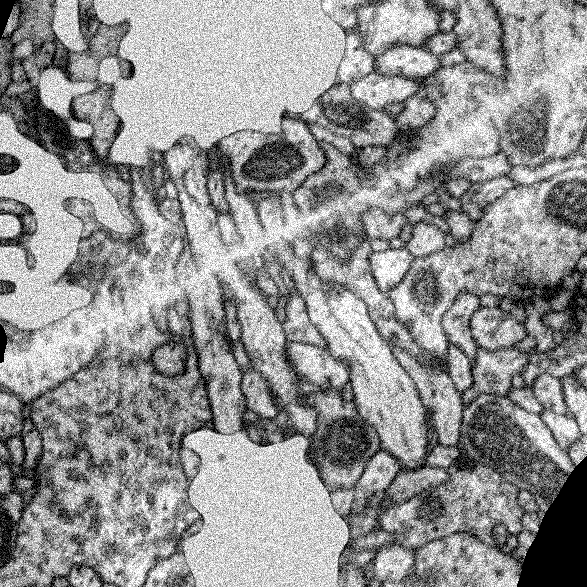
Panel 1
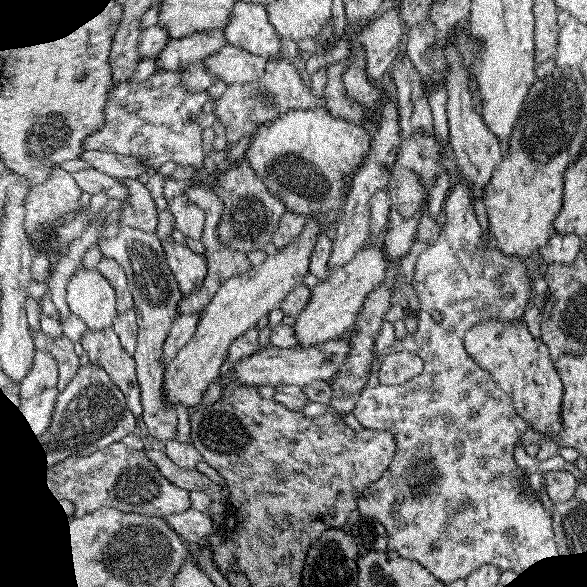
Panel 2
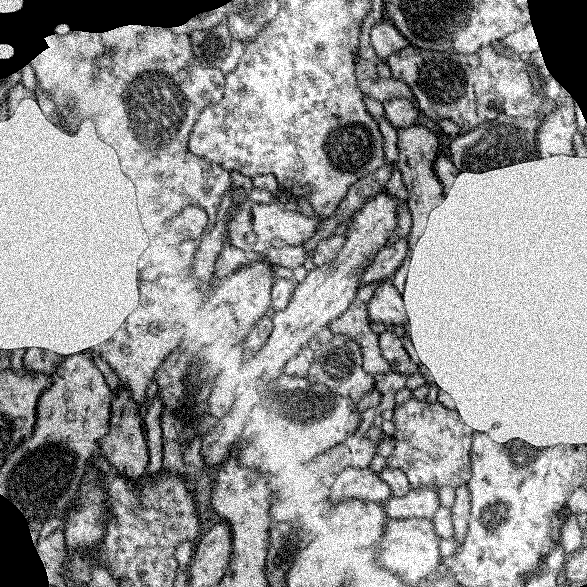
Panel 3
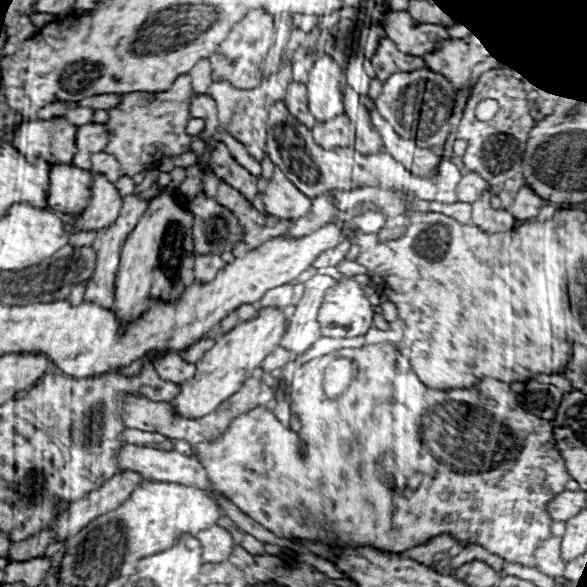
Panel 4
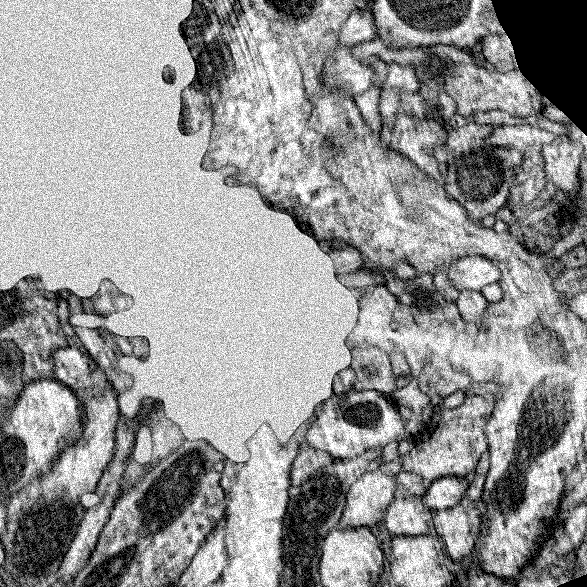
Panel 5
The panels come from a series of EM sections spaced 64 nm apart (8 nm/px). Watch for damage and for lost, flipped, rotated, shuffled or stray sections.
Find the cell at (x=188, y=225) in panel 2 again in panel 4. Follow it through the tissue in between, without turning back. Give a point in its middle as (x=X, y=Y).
(x=222, y=164)

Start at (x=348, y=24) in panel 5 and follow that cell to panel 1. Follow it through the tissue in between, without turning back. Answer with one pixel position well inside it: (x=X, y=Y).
(x=395, y=564)

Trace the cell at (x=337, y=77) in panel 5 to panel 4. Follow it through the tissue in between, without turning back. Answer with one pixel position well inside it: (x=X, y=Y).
(x=489, y=220)

